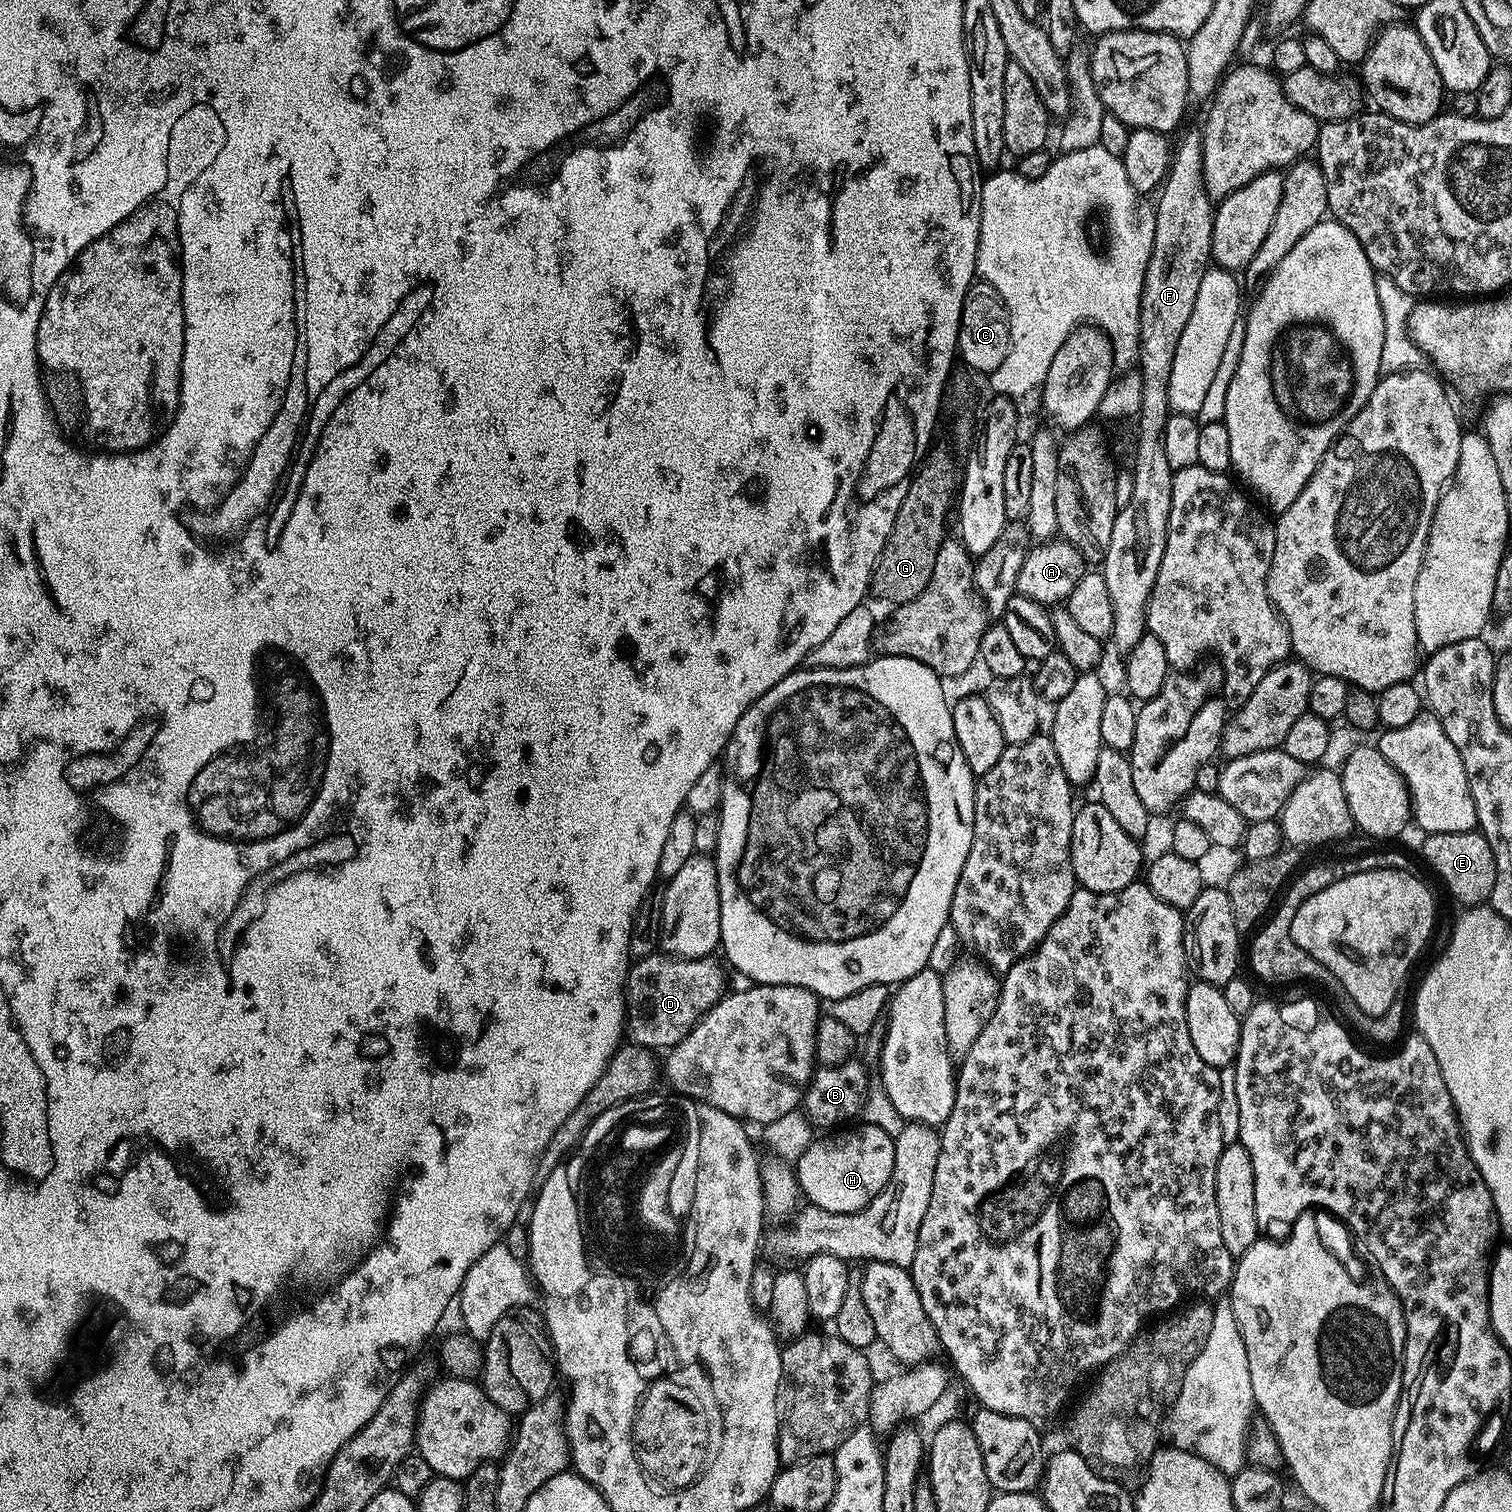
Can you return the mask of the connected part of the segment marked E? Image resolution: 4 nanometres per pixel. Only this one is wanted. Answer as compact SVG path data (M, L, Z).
M1478 830L1470 832L1430 832L1423 837L1420 852L1436 871L1436 876L1448 887L1448 892L1460 906L1484 906L1492 899L1496 881L1494 850Z

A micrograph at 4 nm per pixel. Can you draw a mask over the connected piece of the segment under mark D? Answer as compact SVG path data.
M667 954L636 960L624 979L624 1026L627 1039L649 1050L673 1048L725 995L724 976L714 961L712 958L681 960Z

